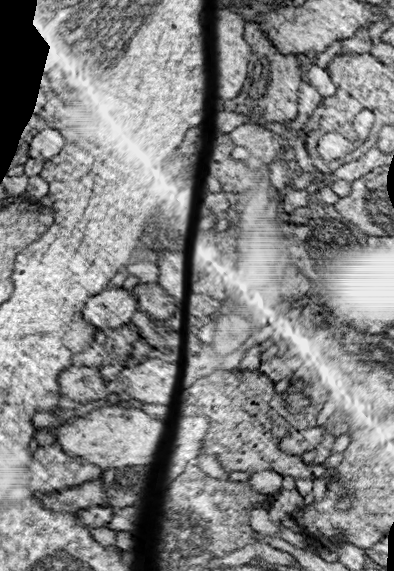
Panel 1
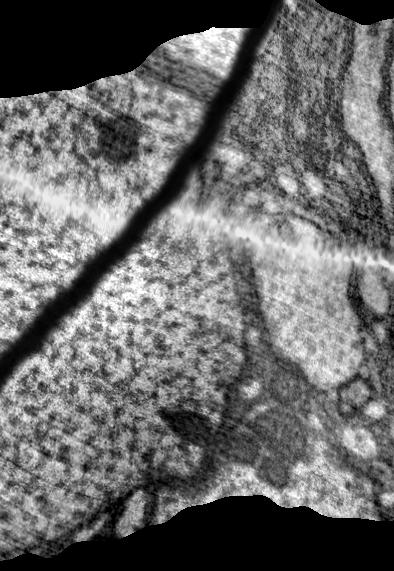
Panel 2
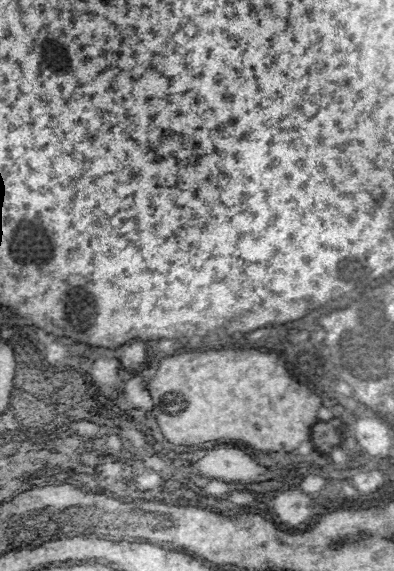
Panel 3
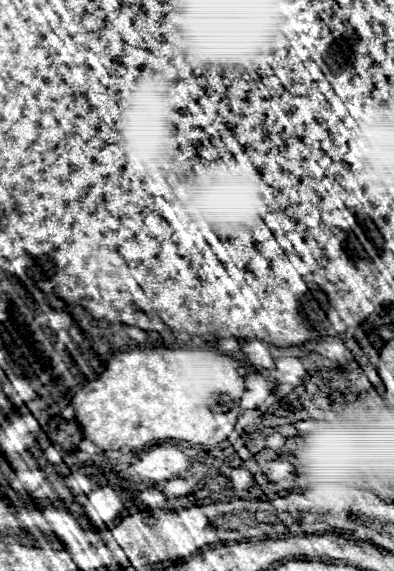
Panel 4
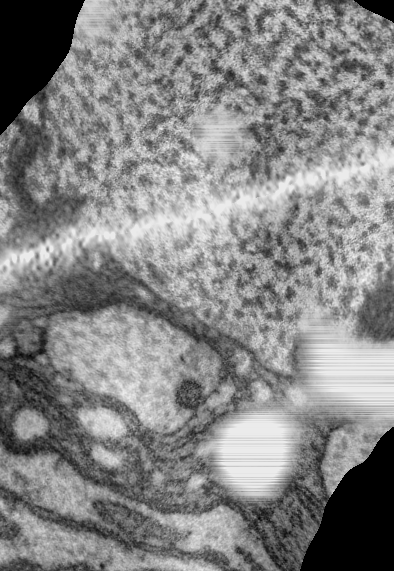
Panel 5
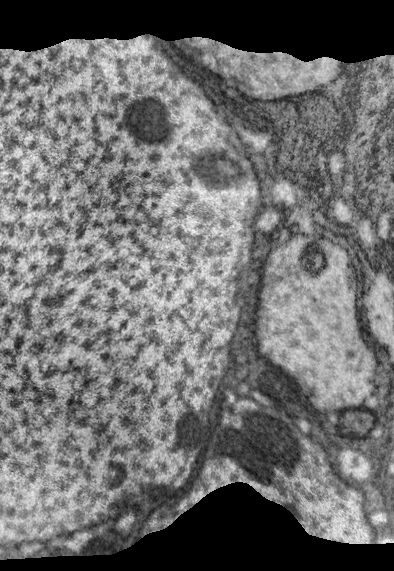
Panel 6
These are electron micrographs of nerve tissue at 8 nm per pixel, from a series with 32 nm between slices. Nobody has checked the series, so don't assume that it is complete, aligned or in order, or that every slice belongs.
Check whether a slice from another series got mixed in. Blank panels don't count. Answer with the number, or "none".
1

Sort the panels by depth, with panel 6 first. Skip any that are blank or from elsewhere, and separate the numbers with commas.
6, 3, 4, 5, 2

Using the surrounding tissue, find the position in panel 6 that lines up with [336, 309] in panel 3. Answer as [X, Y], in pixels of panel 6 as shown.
[219, 407]

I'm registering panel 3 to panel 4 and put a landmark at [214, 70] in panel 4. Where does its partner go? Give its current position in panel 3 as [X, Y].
[179, 70]

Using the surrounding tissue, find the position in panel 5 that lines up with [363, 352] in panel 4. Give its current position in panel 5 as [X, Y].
[322, 418]

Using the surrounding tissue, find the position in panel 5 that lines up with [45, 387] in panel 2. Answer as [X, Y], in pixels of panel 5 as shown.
[165, 119]

